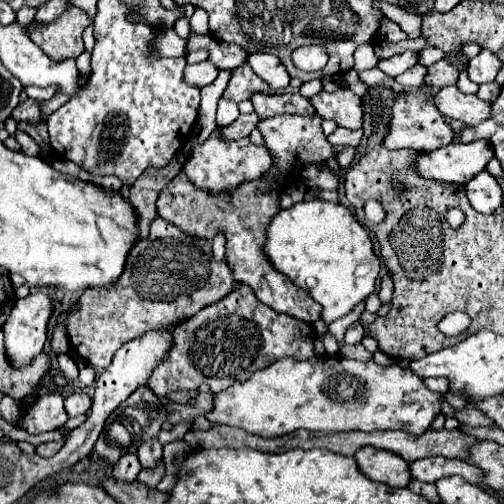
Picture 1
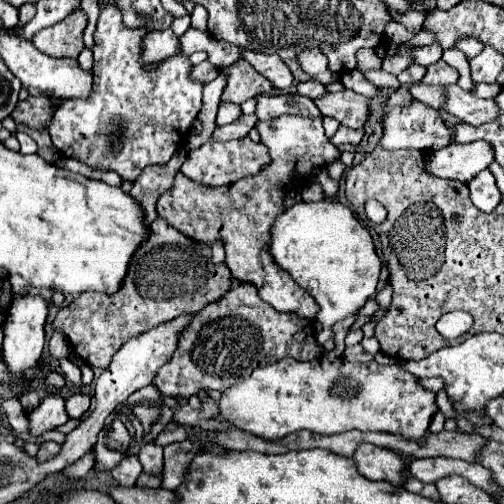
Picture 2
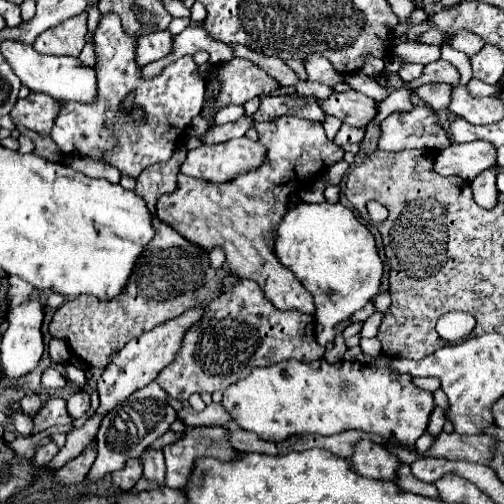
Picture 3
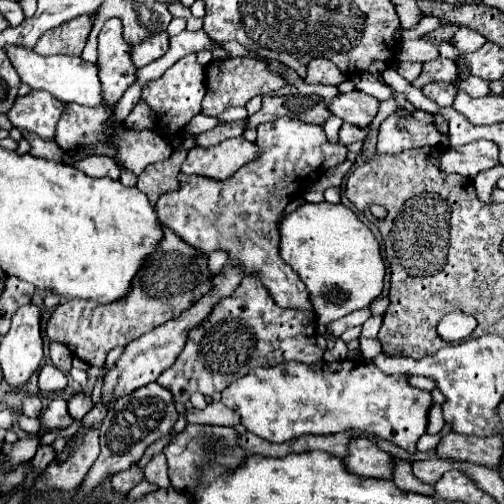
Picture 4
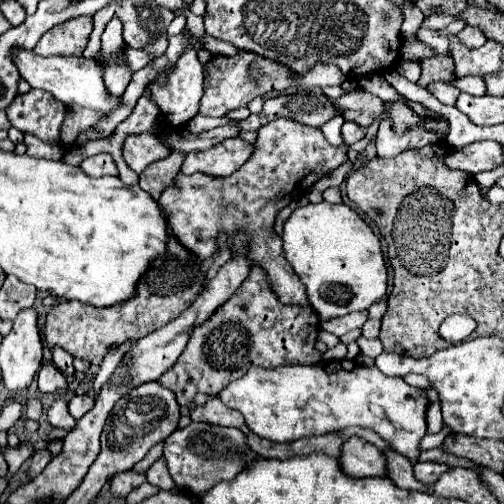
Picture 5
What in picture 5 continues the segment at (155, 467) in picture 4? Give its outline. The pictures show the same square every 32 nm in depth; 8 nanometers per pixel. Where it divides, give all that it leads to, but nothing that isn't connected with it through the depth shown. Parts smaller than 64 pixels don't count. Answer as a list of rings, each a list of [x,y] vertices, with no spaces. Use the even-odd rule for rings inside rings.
[[[162,458],[156,460],[156,462],[148,468],[146,478],[148,478],[148,482],[150,482],[152,486],[158,486],[160,490],[174,490],[174,488],[176,488],[176,484],[174,484],[172,476],[168,474],[168,468],[164,466],[164,460],[162,460]]]

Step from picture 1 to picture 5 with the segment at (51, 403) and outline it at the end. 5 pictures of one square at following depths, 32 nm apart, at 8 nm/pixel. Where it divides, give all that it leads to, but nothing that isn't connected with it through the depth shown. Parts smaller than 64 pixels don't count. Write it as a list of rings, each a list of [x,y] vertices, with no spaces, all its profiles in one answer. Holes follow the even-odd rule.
[[[56,400],[52,404],[52,408],[48,410],[48,422],[56,428],[62,428],[62,430],[72,430],[76,426],[76,420],[70,416],[64,400]]]

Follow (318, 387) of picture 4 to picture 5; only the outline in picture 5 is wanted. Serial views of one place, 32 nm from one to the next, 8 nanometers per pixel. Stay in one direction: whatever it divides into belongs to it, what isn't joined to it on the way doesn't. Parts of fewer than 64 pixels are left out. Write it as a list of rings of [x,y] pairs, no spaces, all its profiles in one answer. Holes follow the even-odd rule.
[[[342,360],[318,362],[318,366],[280,366],[274,370],[250,368],[250,372],[244,378],[224,388],[218,394],[218,398],[228,408],[240,410],[254,434],[268,438],[272,442],[294,442],[304,436],[318,436],[346,426],[360,426],[380,434],[390,444],[390,448],[406,456],[410,464],[416,464],[420,456],[420,440],[426,436],[428,398],[418,388],[406,384],[402,378],[384,376],[376,366],[366,368],[356,364],[354,360],[346,360],[346,372]]]

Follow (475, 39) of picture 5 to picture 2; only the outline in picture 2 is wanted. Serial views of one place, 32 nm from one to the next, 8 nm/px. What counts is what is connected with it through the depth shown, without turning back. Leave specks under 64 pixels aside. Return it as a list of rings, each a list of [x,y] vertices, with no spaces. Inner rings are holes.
[[[466,36],[464,40],[458,40],[458,44],[454,44],[454,46],[456,46],[458,50],[462,50],[467,58],[476,56],[476,54],[484,48],[484,44],[480,44],[480,40],[476,40],[474,36]]]

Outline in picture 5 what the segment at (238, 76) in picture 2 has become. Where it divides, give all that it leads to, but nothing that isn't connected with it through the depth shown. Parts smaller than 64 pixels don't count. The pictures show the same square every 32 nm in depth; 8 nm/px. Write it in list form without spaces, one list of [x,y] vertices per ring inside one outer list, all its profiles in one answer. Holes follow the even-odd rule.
[[[240,50],[236,56],[212,56],[204,64],[204,96],[200,100],[200,112],[202,116],[226,116],[230,110],[248,106],[256,96],[264,96],[272,90],[280,92],[286,88],[310,88],[310,86],[336,86],[342,84],[346,76],[332,64],[320,64],[314,66],[312,72],[304,76],[288,70],[282,64],[276,64],[264,56],[258,56],[256,52]]]

